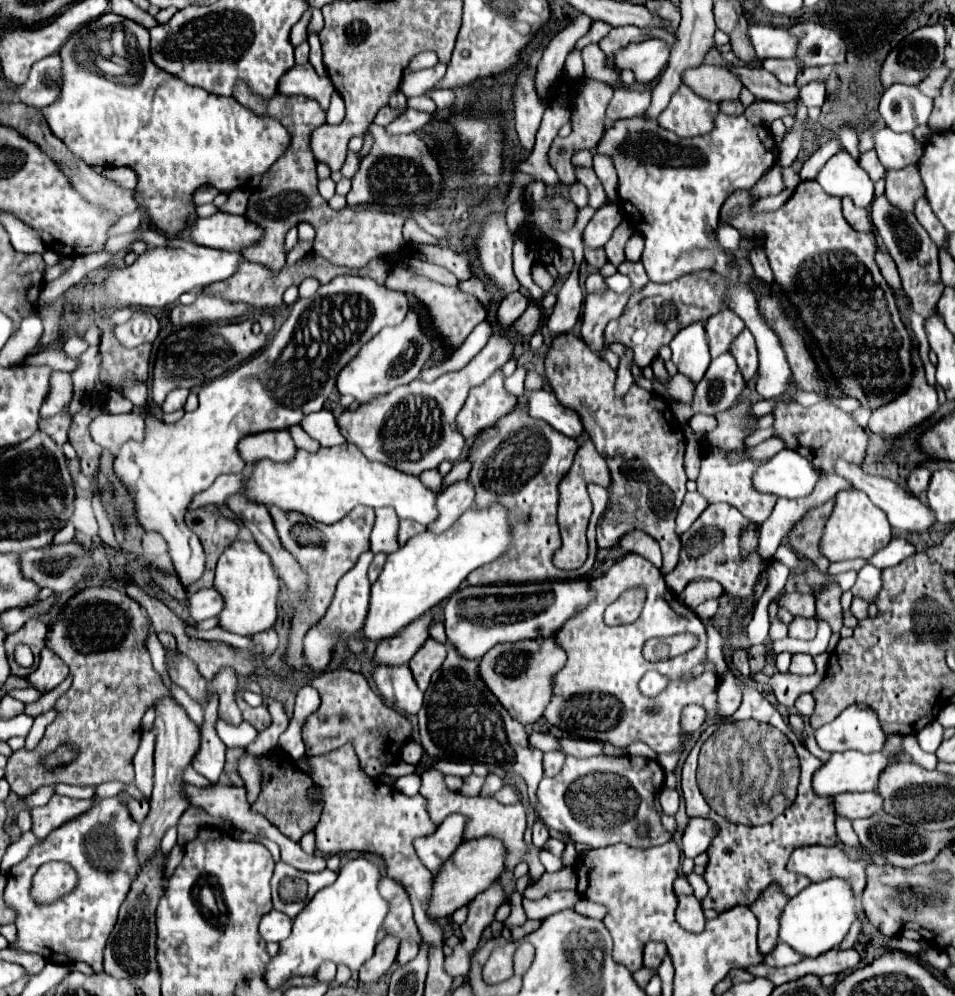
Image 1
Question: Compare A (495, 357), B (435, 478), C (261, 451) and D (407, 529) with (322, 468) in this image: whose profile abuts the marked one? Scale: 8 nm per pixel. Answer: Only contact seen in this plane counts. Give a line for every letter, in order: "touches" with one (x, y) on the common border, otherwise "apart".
A: touches (379, 461)
B: touches (426, 486)
C: touches (275, 462)
D: touches (415, 522)

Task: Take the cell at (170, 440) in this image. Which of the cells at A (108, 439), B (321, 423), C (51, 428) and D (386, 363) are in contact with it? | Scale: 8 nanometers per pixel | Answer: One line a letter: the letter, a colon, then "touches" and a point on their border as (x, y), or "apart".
A: touches (134, 440)
B: touches (310, 413)
C: apart
D: touches (366, 343)

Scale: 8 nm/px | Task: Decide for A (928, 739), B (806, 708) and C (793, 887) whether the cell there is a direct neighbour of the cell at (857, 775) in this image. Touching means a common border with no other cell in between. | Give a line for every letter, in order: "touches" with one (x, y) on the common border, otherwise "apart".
A: apart
B: apart
C: touches (813, 784)

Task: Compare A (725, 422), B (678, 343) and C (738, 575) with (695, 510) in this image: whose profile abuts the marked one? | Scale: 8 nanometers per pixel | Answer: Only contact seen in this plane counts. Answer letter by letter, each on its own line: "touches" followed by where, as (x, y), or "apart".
A: touches (703, 496)
B: apart
C: touches (696, 519)

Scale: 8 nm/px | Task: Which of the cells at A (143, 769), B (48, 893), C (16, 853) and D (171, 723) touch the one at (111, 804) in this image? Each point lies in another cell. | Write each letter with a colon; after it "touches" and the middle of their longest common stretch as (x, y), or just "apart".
A: apart
B: touches (60, 896)
C: touches (26, 856)
D: touches (136, 846)

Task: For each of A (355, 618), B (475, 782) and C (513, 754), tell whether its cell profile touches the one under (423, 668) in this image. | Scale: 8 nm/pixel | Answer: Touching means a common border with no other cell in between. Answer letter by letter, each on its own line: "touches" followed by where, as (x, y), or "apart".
A: apart
B: apart
C: touches (438, 668)

